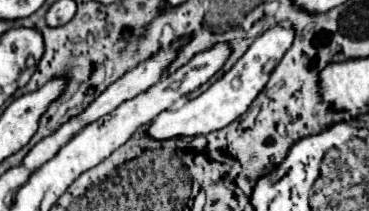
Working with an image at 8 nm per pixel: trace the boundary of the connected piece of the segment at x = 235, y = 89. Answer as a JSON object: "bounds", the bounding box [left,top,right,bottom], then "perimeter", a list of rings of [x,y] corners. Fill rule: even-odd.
{"bounds":[148,26,294,140],"perimeter":[[[274,26],[266,34],[258,36],[252,46],[246,50],[246,54],[220,78],[216,80],[204,94],[200,94],[194,100],[188,100],[178,110],[164,110],[158,118],[152,120],[148,134],[156,140],[166,140],[172,136],[198,136],[198,134],[210,134],[214,130],[220,130],[234,122],[238,116],[242,116],[252,100],[262,92],[266,86],[274,66],[282,60],[282,54],[290,48],[290,42],[294,40],[292,28]]]}

